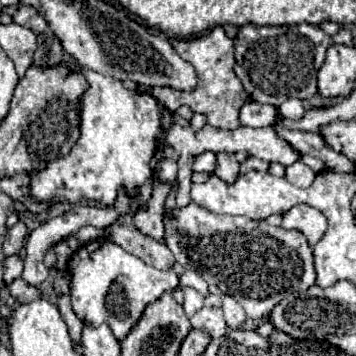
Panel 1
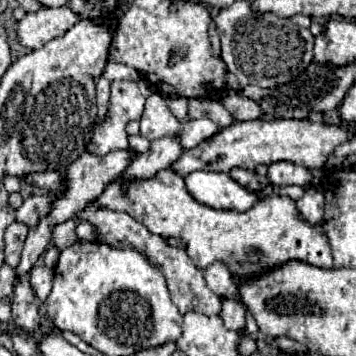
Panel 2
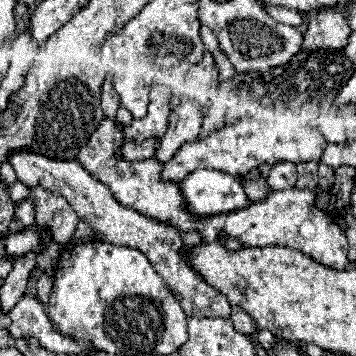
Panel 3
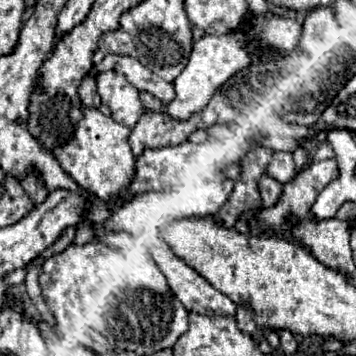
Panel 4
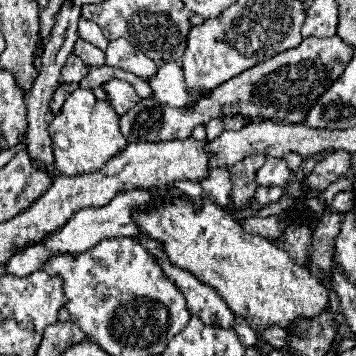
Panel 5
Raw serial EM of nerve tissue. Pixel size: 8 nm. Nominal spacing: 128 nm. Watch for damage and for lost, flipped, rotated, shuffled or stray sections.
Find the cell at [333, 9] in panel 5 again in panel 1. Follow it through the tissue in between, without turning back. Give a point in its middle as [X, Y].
[341, 68]

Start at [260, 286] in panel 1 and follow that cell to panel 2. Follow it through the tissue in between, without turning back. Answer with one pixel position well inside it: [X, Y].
[252, 243]

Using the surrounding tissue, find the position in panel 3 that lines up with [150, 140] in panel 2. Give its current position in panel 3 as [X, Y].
[155, 141]

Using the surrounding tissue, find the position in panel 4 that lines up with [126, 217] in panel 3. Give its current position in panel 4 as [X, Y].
[116, 222]

